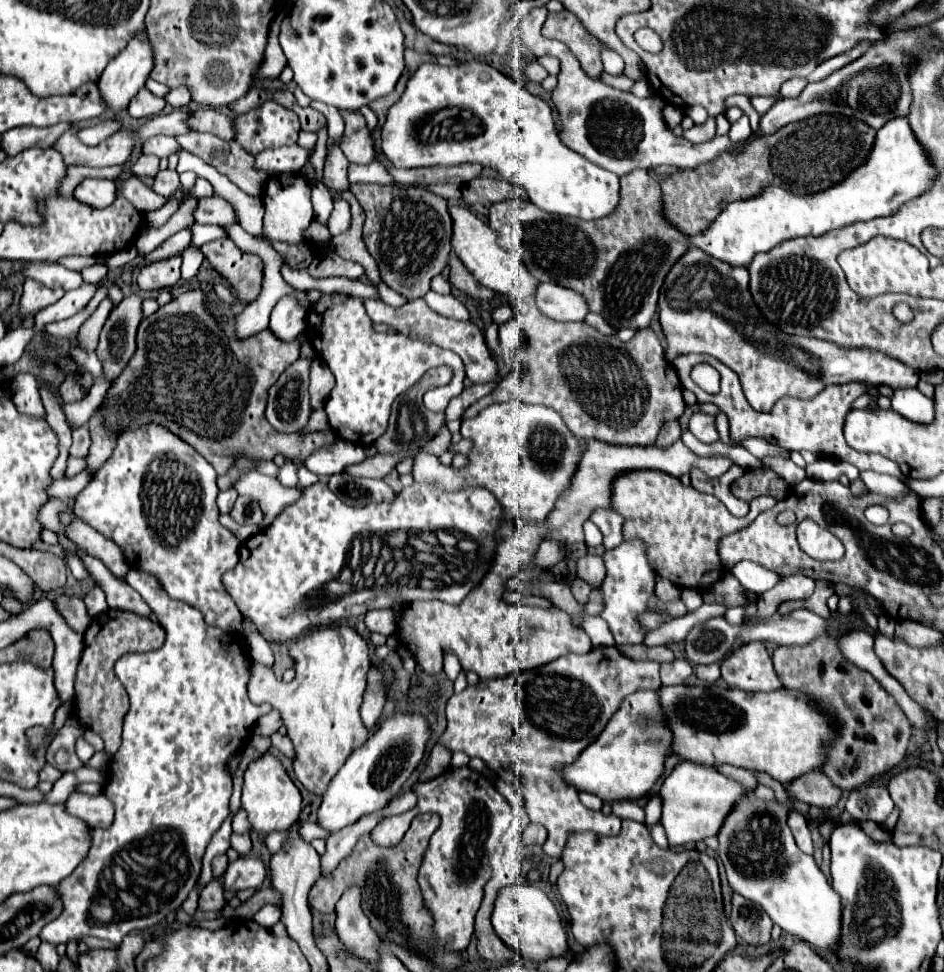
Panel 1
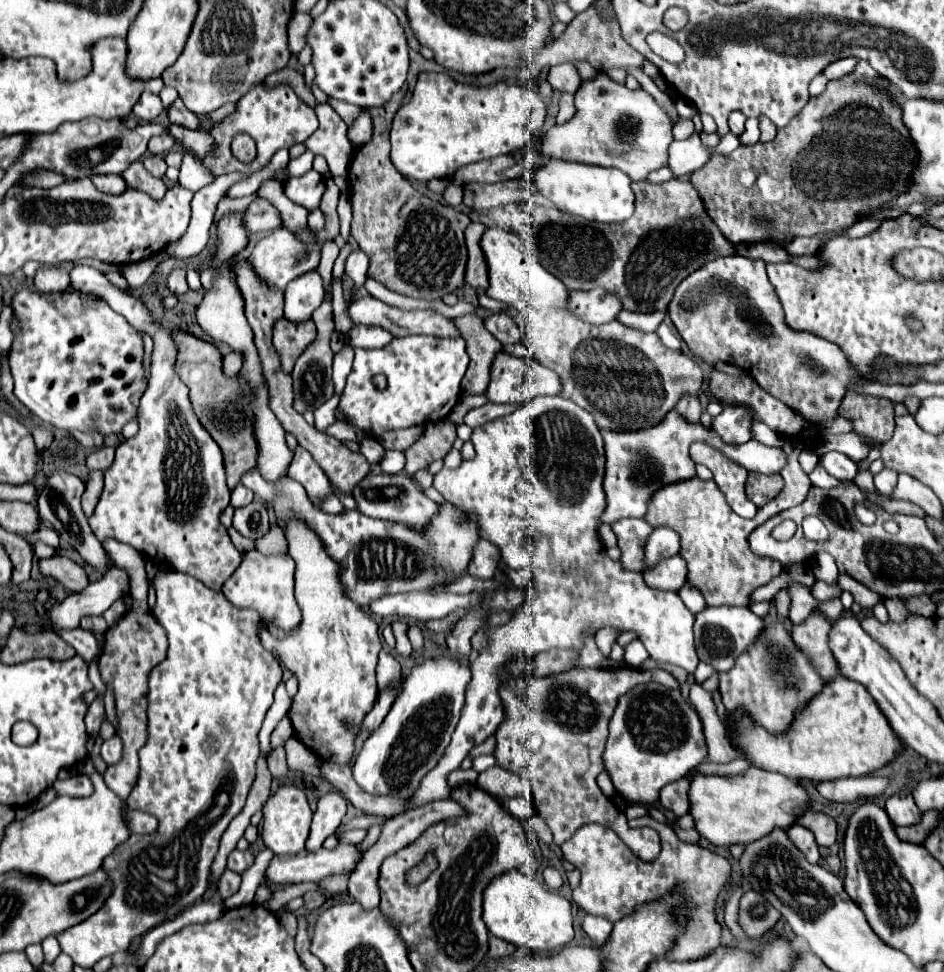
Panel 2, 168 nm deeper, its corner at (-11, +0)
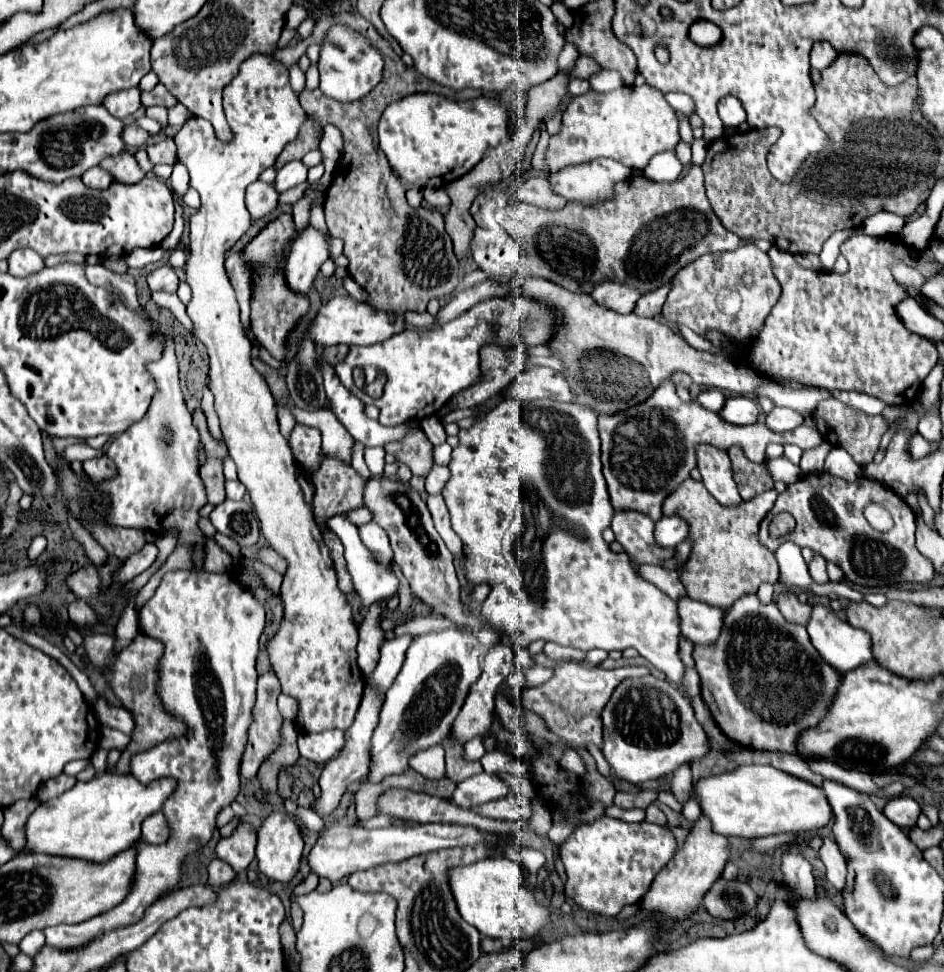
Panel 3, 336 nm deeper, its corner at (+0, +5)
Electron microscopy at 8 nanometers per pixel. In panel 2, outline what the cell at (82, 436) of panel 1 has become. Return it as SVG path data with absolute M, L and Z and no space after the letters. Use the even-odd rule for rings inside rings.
M104 444L102 448L96 448L86 456L86 466L88 470L96 470L96 468L106 470L112 464L112 458L114 458L114 446Z

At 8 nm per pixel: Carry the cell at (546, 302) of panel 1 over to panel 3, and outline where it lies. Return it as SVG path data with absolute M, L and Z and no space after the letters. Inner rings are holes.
M617 281L601 283L591 295L599 301L599 305L605 305L607 309L617 309L617 313L631 313L641 297L641 293L633 285Z

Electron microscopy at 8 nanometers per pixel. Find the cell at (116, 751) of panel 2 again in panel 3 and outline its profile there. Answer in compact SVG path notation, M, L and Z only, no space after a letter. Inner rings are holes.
M97 749L95 753L93 753L93 757L91 757L91 763L93 763L93 767L95 767L95 775L101 775L101 773L105 773L105 763L107 763L107 751L105 749Z

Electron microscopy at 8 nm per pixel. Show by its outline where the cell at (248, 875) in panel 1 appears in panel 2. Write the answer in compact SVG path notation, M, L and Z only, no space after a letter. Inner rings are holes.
M338 844L334 850L298 852L274 856L264 876L270 884L296 884L296 882L318 882L328 874L352 872L360 854L356 846Z

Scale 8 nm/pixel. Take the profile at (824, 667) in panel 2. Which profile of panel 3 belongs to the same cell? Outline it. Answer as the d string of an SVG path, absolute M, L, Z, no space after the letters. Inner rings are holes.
M793 591L779 593L775 603L787 621L793 621L797 625L805 625L805 621L809 621L809 605L801 603Z

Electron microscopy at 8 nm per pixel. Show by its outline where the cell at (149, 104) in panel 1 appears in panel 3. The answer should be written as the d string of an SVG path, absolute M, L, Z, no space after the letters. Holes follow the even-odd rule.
M133 87L133 89L125 89L119 93L111 93L109 97L105 97L101 101L101 105L119 121L125 121L127 117L131 117L139 107L141 107L141 89Z

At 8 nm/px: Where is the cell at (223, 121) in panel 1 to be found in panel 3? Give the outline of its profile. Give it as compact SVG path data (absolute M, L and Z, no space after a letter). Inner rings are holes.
M157 85L153 91L141 91L141 103L145 107L151 107L151 105L163 105L163 107L173 107L177 103L177 99L165 89L165 85Z

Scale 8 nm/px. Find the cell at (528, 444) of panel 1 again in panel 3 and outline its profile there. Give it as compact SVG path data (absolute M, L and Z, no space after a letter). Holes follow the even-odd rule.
M507 399L501 401L501 405L497 405L495 409L491 409L485 417L477 419L473 427L469 429L461 429L459 431L459 447L453 449L453 457L449 463L451 469L451 479L447 481L445 489L443 489L443 497L445 503L449 507L451 513L451 525L453 531L461 537L463 541L463 559L465 563L461 563L463 573L467 577L469 583L479 585L479 583L487 583L491 587L489 597L483 601L481 605L481 615L483 619L495 627L503 641L499 645L495 645L481 663L481 675L479 679L473 683L473 689L469 691L469 697L465 699L465 705L461 709L461 713L457 715L457 721L453 723L453 735L461 741L467 743L469 739L473 739L475 735L485 735L491 727L491 719L493 719L493 709L495 709L495 693L497 687L509 677L509 673L515 669L515 653L513 653L513 643L519 645L529 645L531 641L543 639L543 641L553 641L565 647L575 647L581 651L589 651L589 649L605 649L605 651L613 651L613 649L627 649L633 647L639 651L641 657L645 657L653 667L657 667L659 671L663 671L667 675L667 681L673 685L681 683L681 675L683 675L683 663L677 655L679 651L679 621L677 621L677 603L673 599L669 599L665 593L661 593L659 587L655 587L653 583L637 577L637 573L633 573L633 567L629 565L629 557L625 553L613 553L609 549L609 543L603 541L601 533L603 529L609 527L611 517L615 513L615 509L611 507L609 501L609 493L607 493L607 483L605 477L601 473L601 459L599 459L599 433L597 433L597 413L593 413L593 409L589 405L575 405L575 403L551 403L549 409L541 407L535 413L535 403L529 409L529 403L525 403L525 419L537 419L537 429L533 429L527 421L523 421L523 403L519 399Z

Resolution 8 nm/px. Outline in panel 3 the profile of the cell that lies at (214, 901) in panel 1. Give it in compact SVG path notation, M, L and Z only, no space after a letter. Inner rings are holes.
M213 859L209 865L209 885L223 887L235 879L235 871L221 859Z

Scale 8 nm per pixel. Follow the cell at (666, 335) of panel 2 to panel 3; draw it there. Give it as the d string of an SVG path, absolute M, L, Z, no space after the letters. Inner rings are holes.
M768 381L767 385L761 385L757 391L757 396L766 396L769 399L773 399L777 405L781 407L789 407L797 413L801 413L805 419L811 417L813 409L817 407L817 403L821 399L827 399L831 397L829 389L821 389L821 387L810 386L807 389L795 389L781 387L773 381Z

